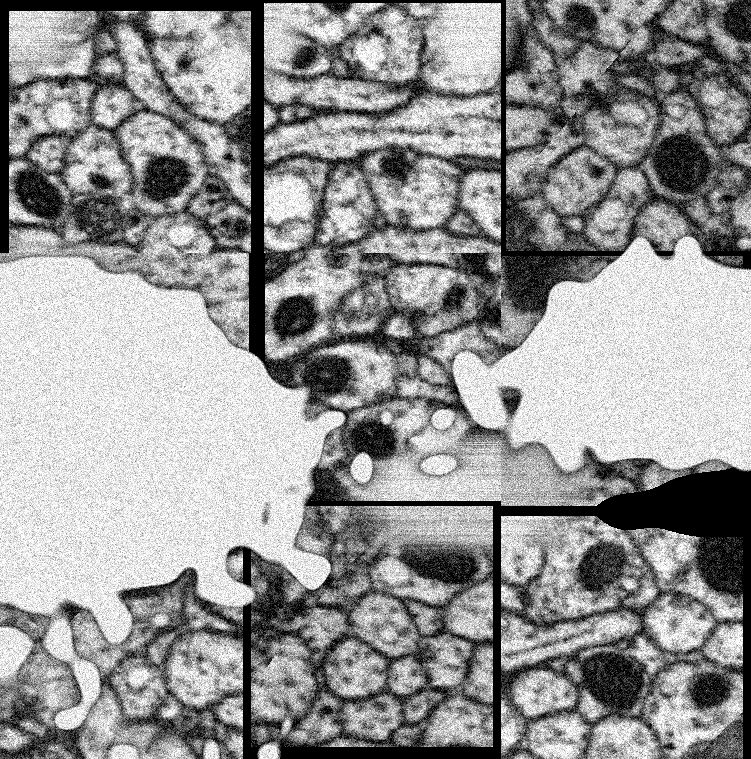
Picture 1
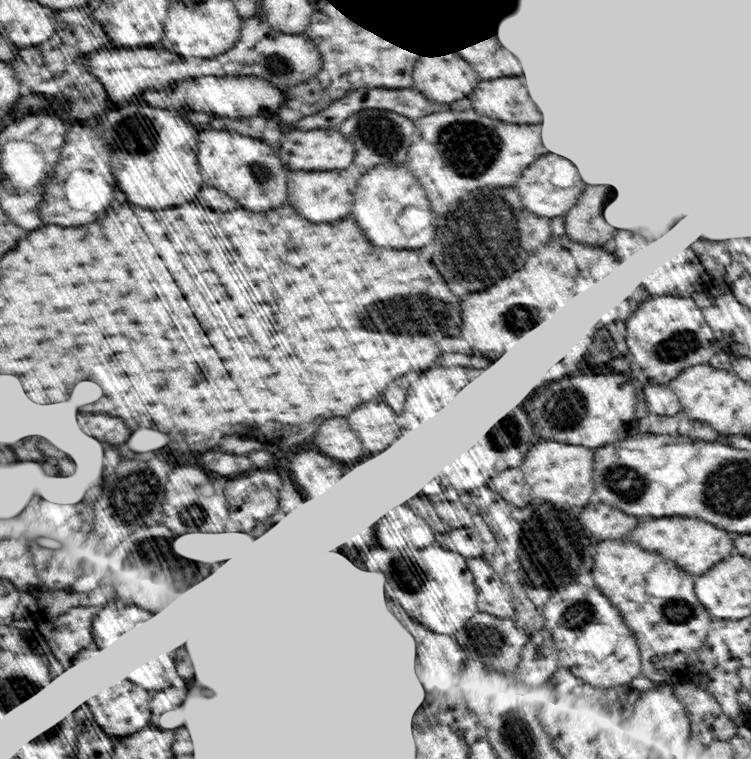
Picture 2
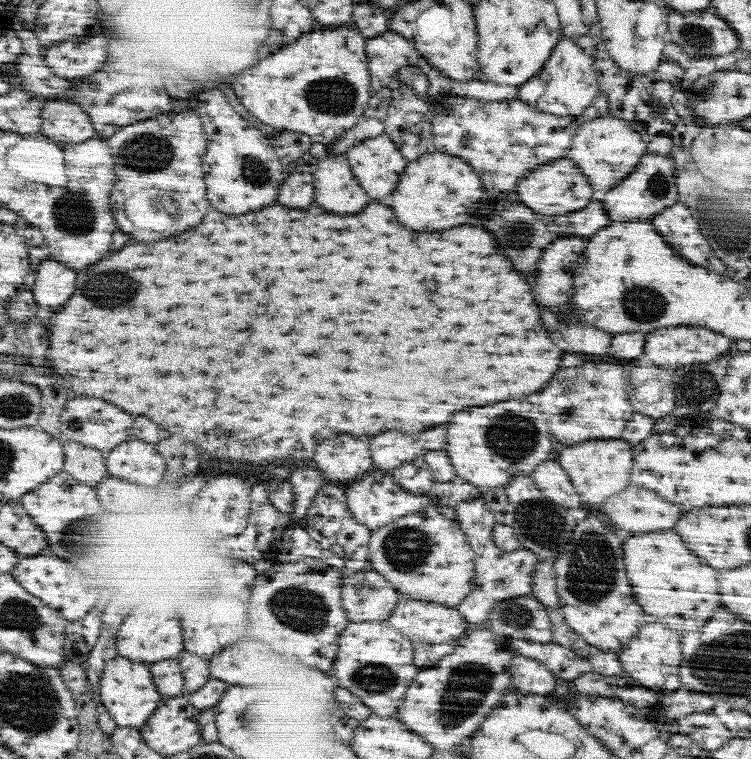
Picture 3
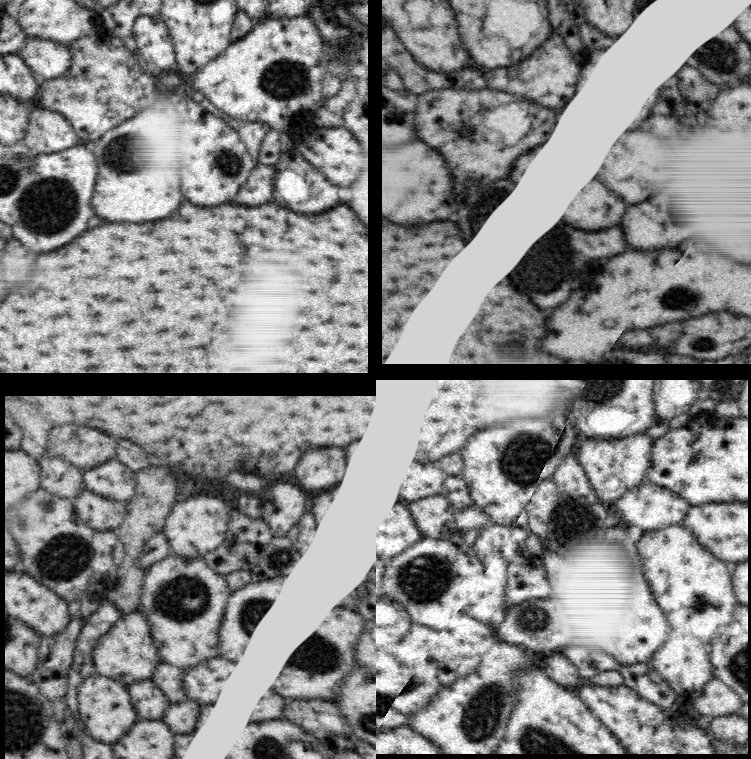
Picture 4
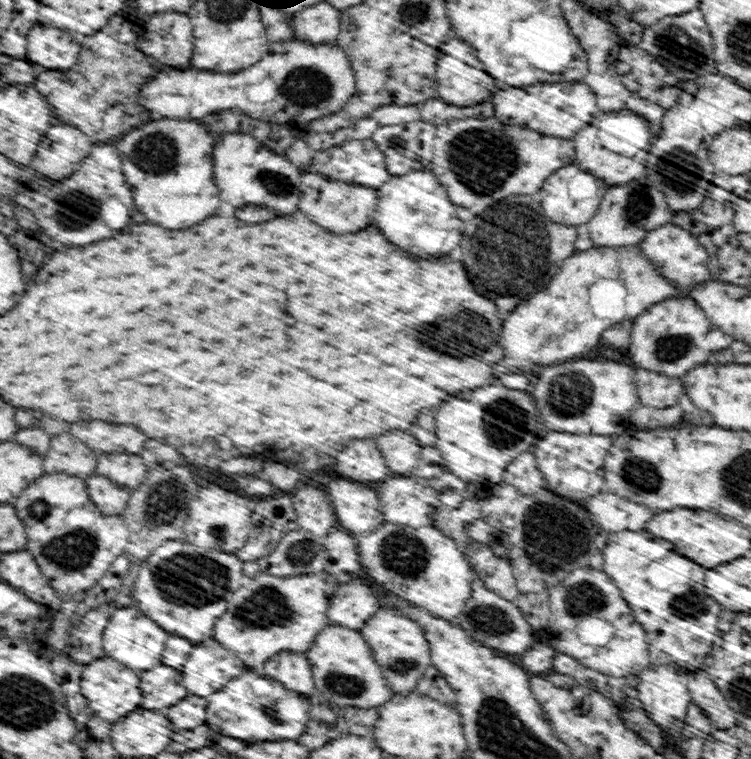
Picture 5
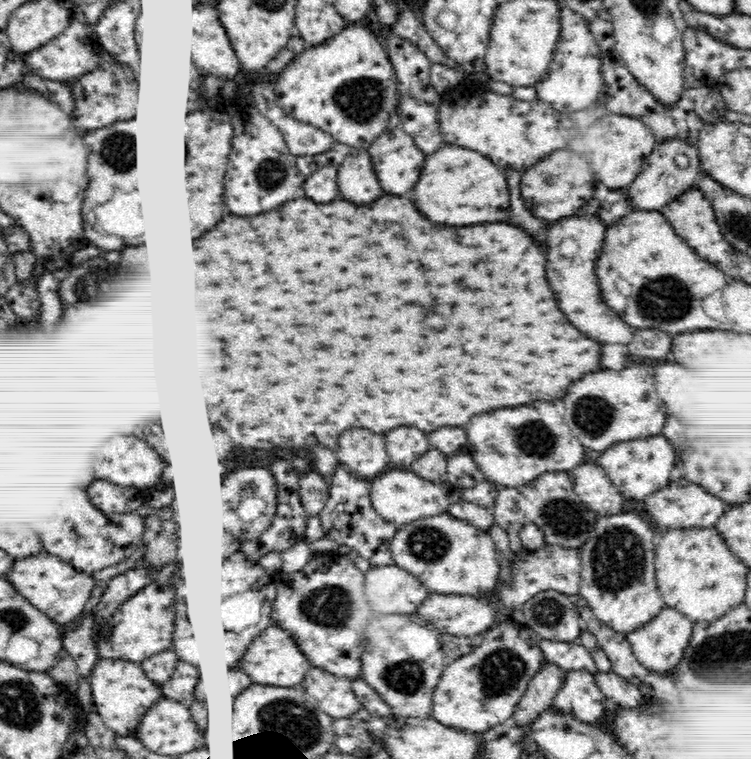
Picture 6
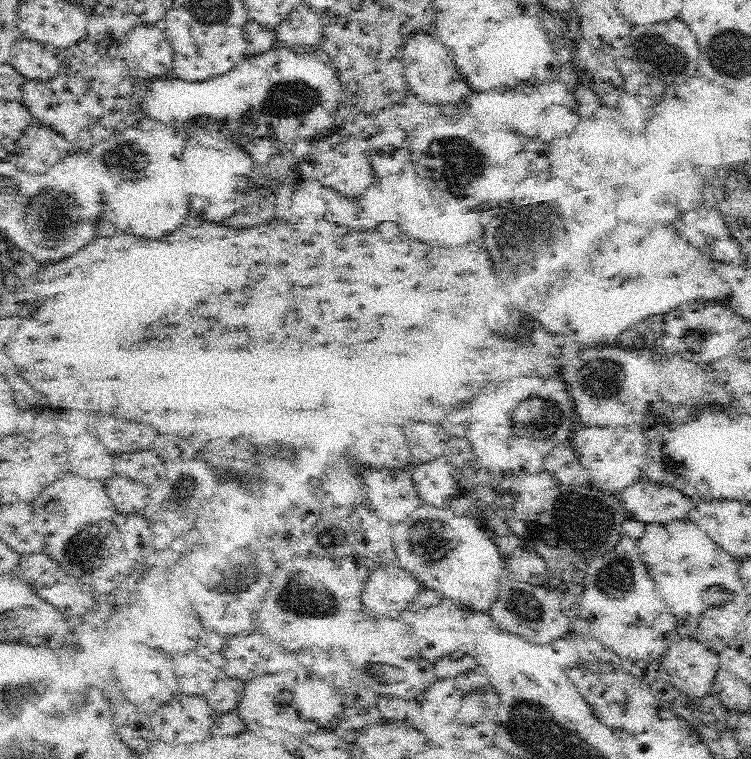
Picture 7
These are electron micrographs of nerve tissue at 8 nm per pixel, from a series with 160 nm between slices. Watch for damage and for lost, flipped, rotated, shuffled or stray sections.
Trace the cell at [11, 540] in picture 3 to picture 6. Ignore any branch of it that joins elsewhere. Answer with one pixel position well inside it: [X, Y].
[17, 539]

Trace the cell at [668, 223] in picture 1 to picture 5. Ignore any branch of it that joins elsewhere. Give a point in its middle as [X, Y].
[676, 251]

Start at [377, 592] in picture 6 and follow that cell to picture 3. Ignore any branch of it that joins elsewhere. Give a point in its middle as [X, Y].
[367, 596]

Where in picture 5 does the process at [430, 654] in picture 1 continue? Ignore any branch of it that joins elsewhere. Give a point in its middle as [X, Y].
[210, 667]

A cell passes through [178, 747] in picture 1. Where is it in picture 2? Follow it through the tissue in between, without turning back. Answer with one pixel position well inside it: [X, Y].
[465, 541]

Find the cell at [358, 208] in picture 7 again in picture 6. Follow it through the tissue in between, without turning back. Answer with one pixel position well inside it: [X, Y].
[458, 186]

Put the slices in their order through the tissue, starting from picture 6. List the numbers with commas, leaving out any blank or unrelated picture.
6, 3, 4, 7, 5, 2, 1

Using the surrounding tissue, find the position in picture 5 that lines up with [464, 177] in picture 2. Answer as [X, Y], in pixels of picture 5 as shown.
[484, 194]

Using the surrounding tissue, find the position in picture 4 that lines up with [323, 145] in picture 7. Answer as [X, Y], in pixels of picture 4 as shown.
[310, 123]

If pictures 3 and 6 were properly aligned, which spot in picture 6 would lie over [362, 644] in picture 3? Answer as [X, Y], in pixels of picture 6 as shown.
[382, 643]

